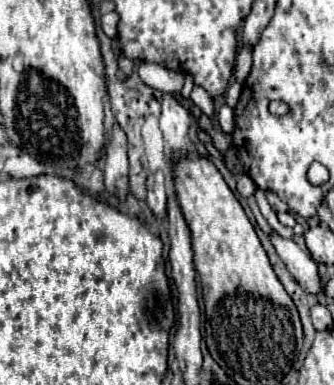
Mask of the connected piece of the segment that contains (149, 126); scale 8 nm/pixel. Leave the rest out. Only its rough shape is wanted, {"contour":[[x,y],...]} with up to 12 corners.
{"contour":[[147,118],[143,142],[149,168],[165,172],[157,118]]}

